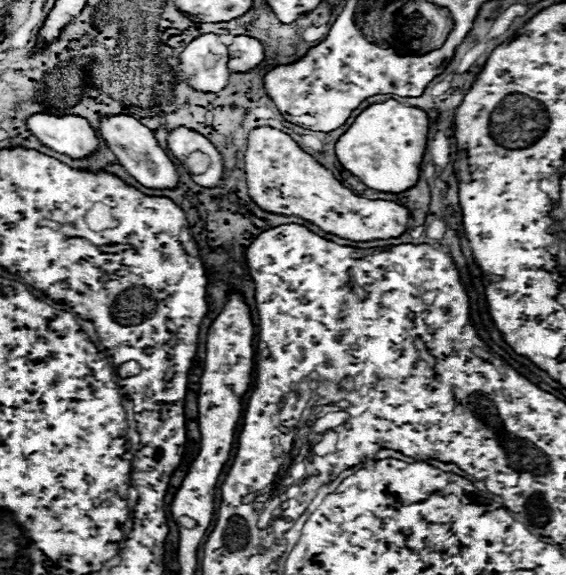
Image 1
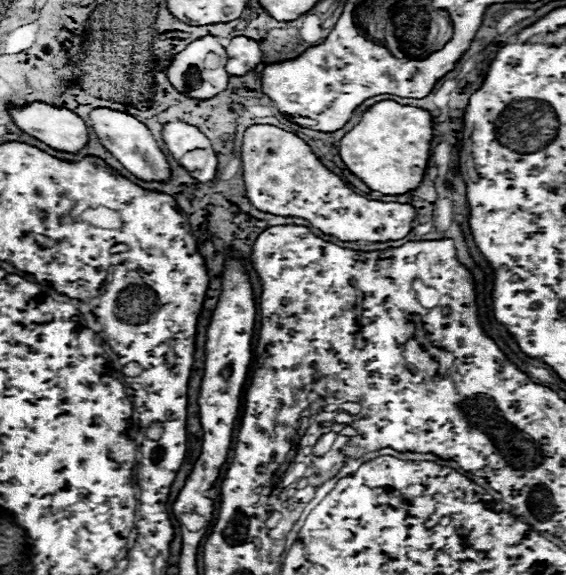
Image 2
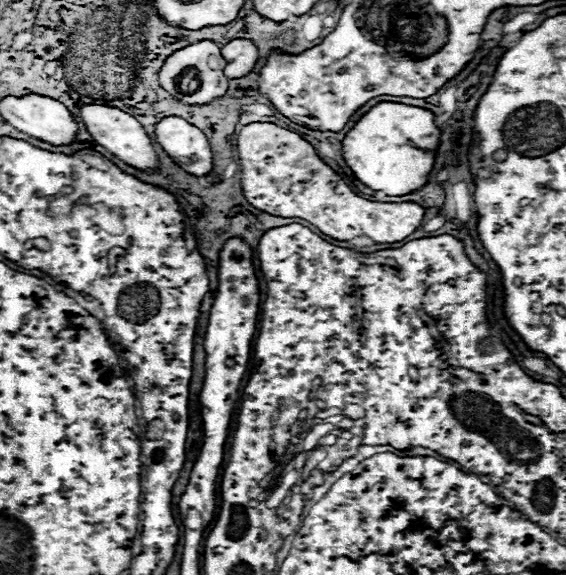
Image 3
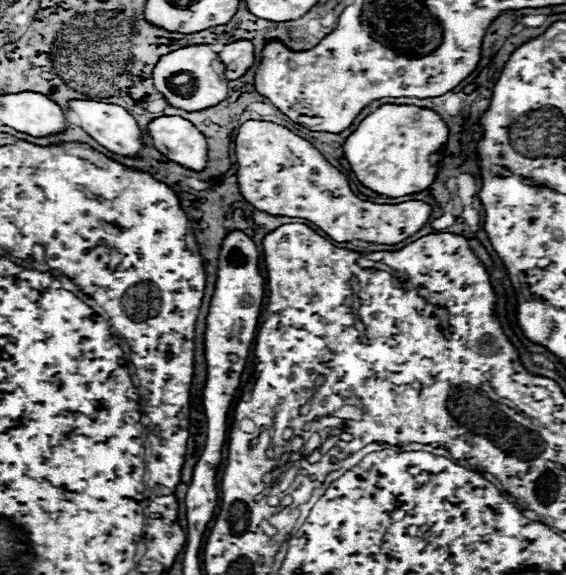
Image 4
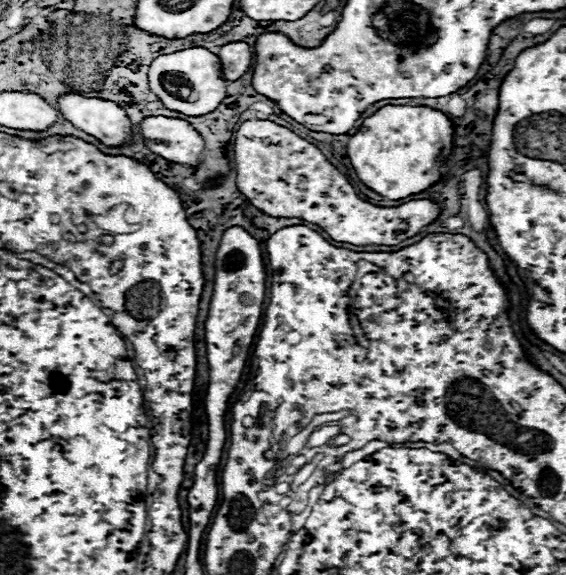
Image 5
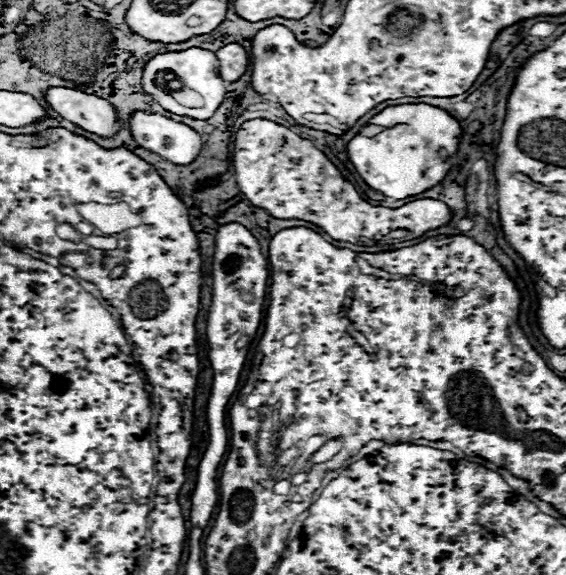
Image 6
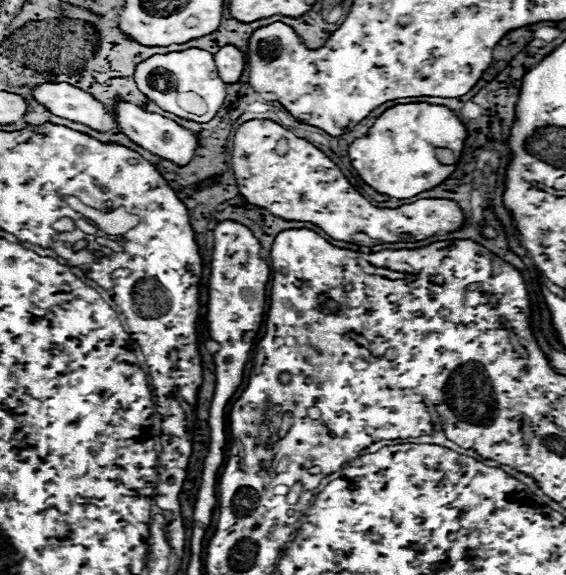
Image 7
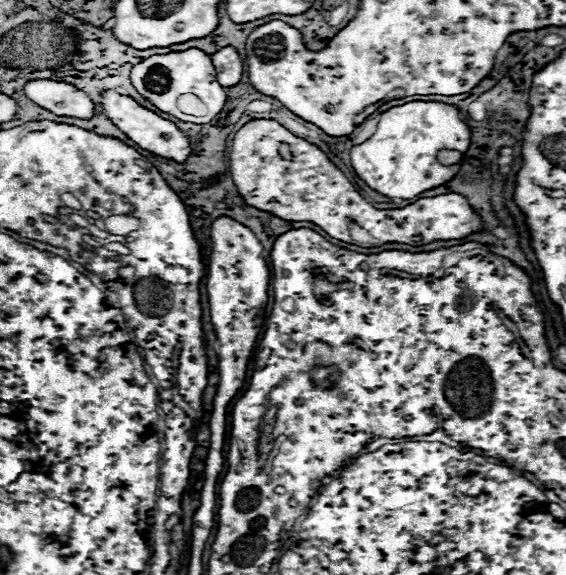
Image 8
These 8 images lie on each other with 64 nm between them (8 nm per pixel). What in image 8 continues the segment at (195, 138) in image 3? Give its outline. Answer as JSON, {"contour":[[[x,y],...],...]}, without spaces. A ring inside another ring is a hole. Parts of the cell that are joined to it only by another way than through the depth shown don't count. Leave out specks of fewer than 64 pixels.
{"contour":[[[106,90],[102,92],[102,104],[100,104],[100,110],[106,114],[106,118],[118,126],[130,140],[134,140],[140,148],[152,152],[152,154],[158,154],[158,156],[164,156],[164,158],[172,158],[176,162],[184,162],[188,156],[190,156],[190,142],[188,142],[188,136],[176,128],[174,122],[170,120],[164,120],[160,118],[156,112],[152,110],[146,110],[144,106],[140,106],[138,102],[134,102],[130,96],[122,96],[122,94],[116,94],[114,90]]]}

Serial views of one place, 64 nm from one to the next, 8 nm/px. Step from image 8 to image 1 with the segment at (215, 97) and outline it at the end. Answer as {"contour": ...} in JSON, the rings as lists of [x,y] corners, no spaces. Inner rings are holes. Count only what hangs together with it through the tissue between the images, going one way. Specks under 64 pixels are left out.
{"contour":[[[202,34],[180,54],[180,72],[190,88],[220,92],[230,78],[228,48],[216,34]]]}

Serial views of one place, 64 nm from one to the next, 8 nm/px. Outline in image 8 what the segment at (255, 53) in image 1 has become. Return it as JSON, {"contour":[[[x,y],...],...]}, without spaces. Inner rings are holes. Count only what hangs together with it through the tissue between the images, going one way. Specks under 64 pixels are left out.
{"contour":[[[226,46],[226,48],[218,50],[216,54],[212,54],[212,64],[216,66],[216,80],[222,86],[228,88],[228,86],[236,86],[240,82],[244,64],[242,64],[240,54],[232,46]]]}

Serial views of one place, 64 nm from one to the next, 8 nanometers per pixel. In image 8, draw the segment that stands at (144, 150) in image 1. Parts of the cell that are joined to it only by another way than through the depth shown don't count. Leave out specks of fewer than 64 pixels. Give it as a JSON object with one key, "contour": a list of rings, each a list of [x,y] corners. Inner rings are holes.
{"contour":[[[32,80],[24,84],[24,94],[28,100],[38,106],[58,114],[58,116],[76,116],[76,118],[92,118],[94,104],[90,98],[72,84],[58,80]]]}

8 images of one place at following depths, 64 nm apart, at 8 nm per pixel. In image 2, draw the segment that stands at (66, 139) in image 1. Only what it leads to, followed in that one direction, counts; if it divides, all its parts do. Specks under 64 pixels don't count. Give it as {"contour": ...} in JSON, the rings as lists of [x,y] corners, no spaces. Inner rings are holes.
{"contour":[[[32,102],[32,104],[26,104],[26,106],[8,104],[6,110],[22,132],[38,138],[40,142],[48,144],[50,148],[76,154],[86,144],[86,124],[72,110],[66,110],[62,106],[52,106],[52,104],[46,104],[46,102]]]}

